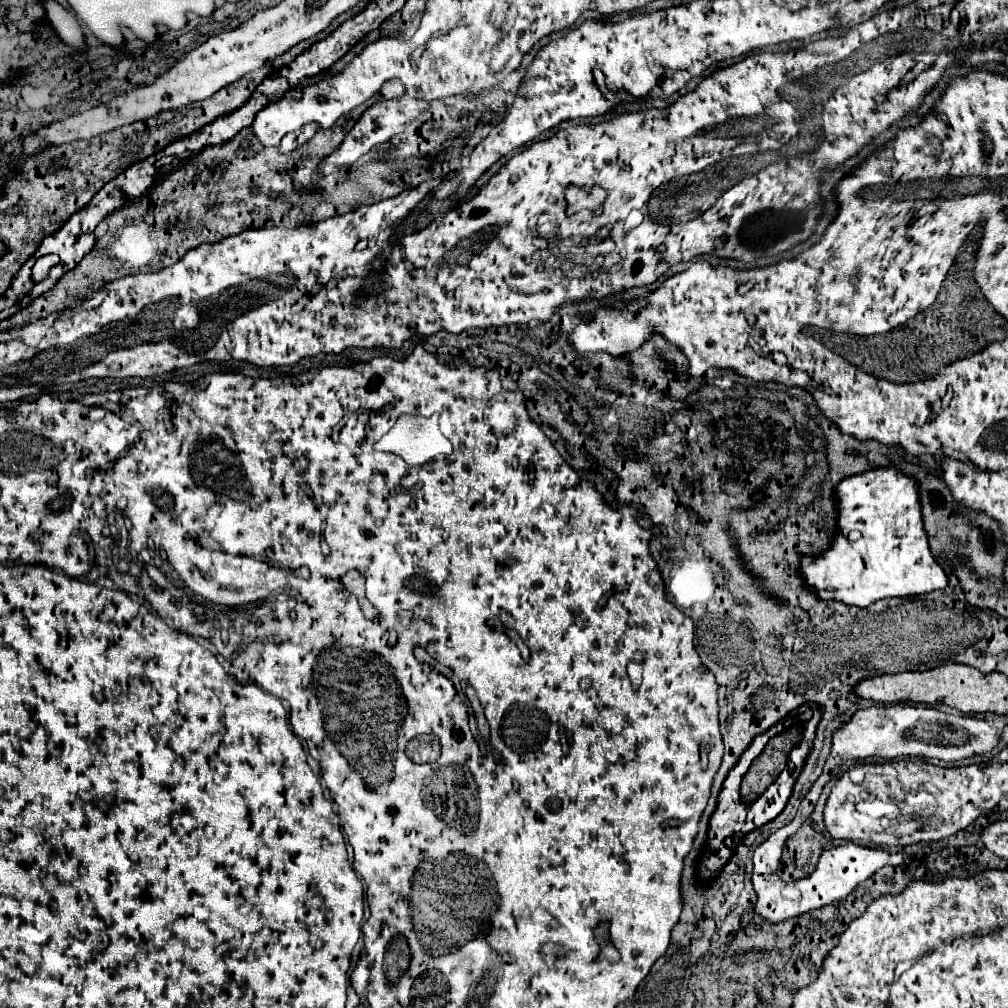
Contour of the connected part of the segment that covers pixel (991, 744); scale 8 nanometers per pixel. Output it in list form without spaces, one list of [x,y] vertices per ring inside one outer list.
[[[908,703],[876,704],[859,709],[853,718],[833,734],[831,756],[825,764],[825,772],[829,776],[837,774],[841,762],[847,760],[865,760],[871,756],[881,756],[885,760],[895,760],[901,756],[907,758],[925,758],[925,760],[943,760],[957,762],[965,758],[973,758],[979,754],[989,754],[995,750],[995,726],[985,720],[961,716],[961,714],[945,714],[937,708],[925,706],[909,706]]]

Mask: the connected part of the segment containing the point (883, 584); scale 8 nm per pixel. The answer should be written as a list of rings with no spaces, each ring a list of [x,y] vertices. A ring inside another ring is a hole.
[[[895,466],[873,468],[857,476],[845,478],[837,486],[839,500],[839,530],[841,536],[835,536],[831,548],[817,558],[801,560],[801,574],[807,586],[817,588],[817,596],[823,600],[839,600],[851,606],[869,606],[883,598],[893,596],[917,596],[933,590],[947,588],[947,574],[939,566],[937,558],[931,554],[929,538],[923,528],[923,508],[919,506],[919,484],[909,474],[895,470]],[[849,530],[859,530],[863,536],[855,542],[847,540]]]

